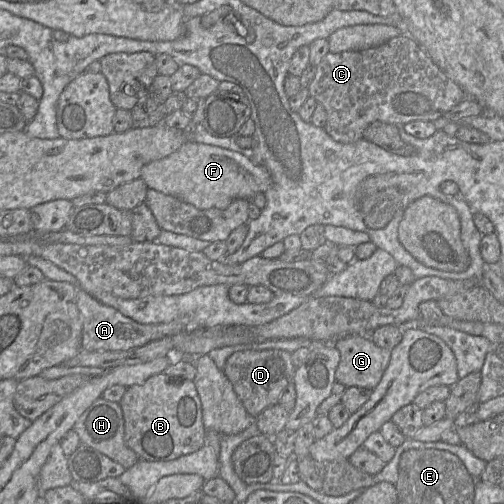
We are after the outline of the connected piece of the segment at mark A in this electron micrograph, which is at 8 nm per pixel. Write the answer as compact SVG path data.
M79 288L77 306L82 316L82 351L126 351L186 330L181 323L141 324L105 305L88 292Z

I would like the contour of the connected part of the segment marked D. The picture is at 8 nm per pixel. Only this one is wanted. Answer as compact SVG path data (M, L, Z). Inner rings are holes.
M265 349L233 353L227 359L223 372L231 382L246 411L255 418L264 409L278 403L283 390L292 381L295 369L290 352Z

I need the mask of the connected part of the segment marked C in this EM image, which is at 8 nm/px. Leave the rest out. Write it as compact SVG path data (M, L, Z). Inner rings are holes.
M402 34L382 45L366 50L328 52L317 65L315 76L308 90L310 96L326 110L325 131L335 141L343 144L363 139L365 129L376 121L397 126L418 120L435 121L466 97L464 90L448 78L408 34Z

